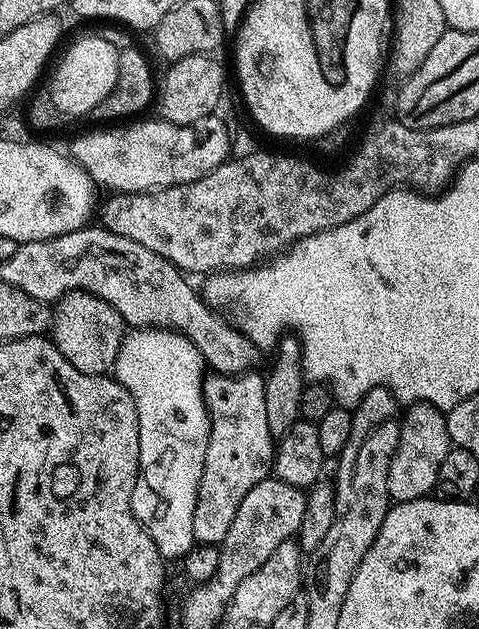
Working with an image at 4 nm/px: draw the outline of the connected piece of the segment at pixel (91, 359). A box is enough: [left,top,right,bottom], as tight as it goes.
[49,290,125,375]

